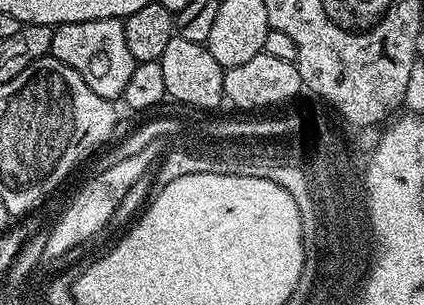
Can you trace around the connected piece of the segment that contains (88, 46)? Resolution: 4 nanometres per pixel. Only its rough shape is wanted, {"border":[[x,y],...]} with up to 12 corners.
{"border":[[122,19],[58,25],[50,55],[93,94],[122,97],[136,66]]}

